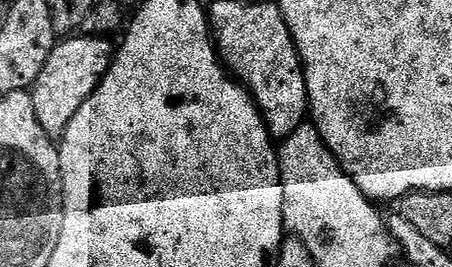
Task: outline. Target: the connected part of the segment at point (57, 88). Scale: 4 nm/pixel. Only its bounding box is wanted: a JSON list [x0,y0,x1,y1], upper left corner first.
[30,34,114,136]

